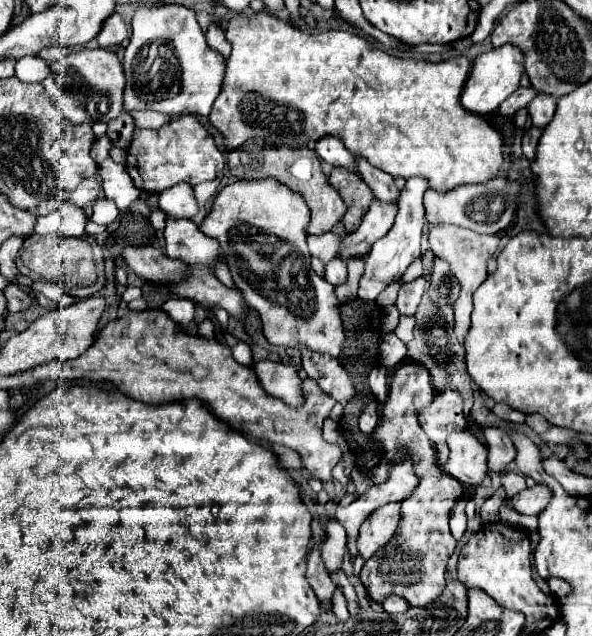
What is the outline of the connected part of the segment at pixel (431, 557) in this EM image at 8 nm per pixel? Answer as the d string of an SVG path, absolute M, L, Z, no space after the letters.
M401 365L391 379L389 399L383 405L381 421L373 433L377 445L387 453L393 453L397 445L403 445L407 455L415 461L417 475L421 479L413 495L403 501L401 531L381 547L375 559L367 559L359 573L361 583L375 603L383 603L387 595L395 593L405 597L411 605L421 607L437 599L445 589L445 567L455 549L455 539L449 533L449 515L463 495L463 485L441 471L435 449L419 427L419 411L433 401L433 395L431 377L423 365Z

